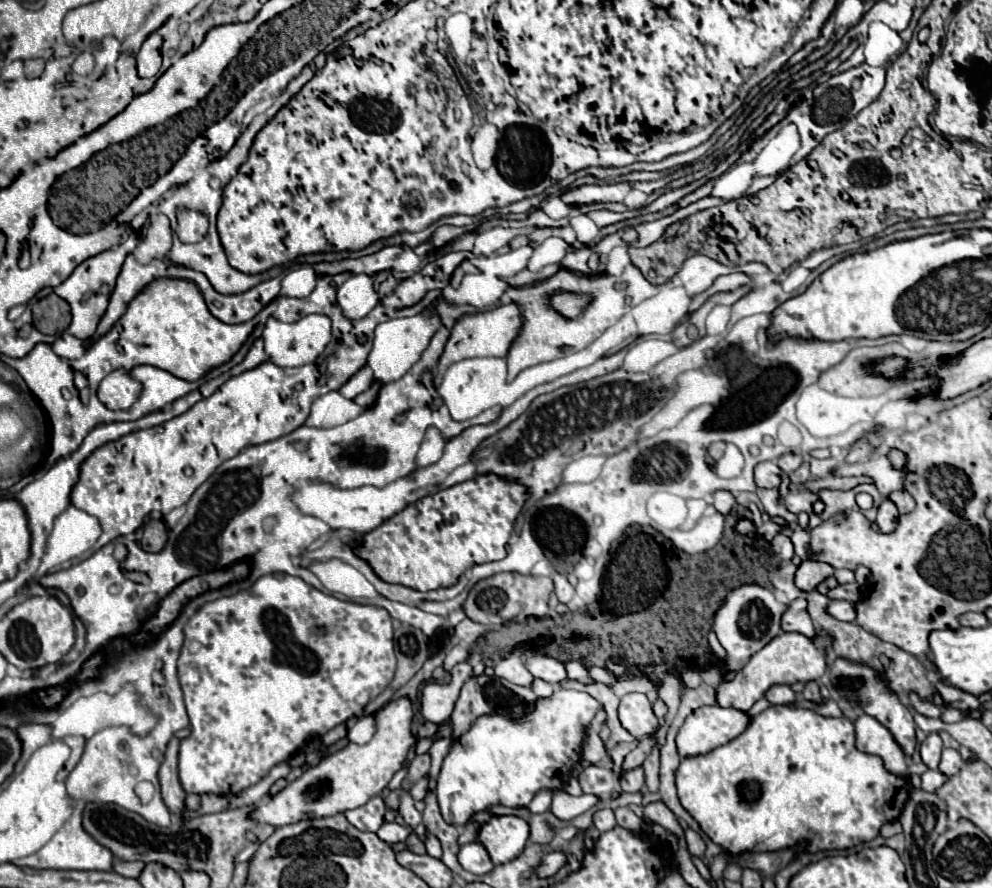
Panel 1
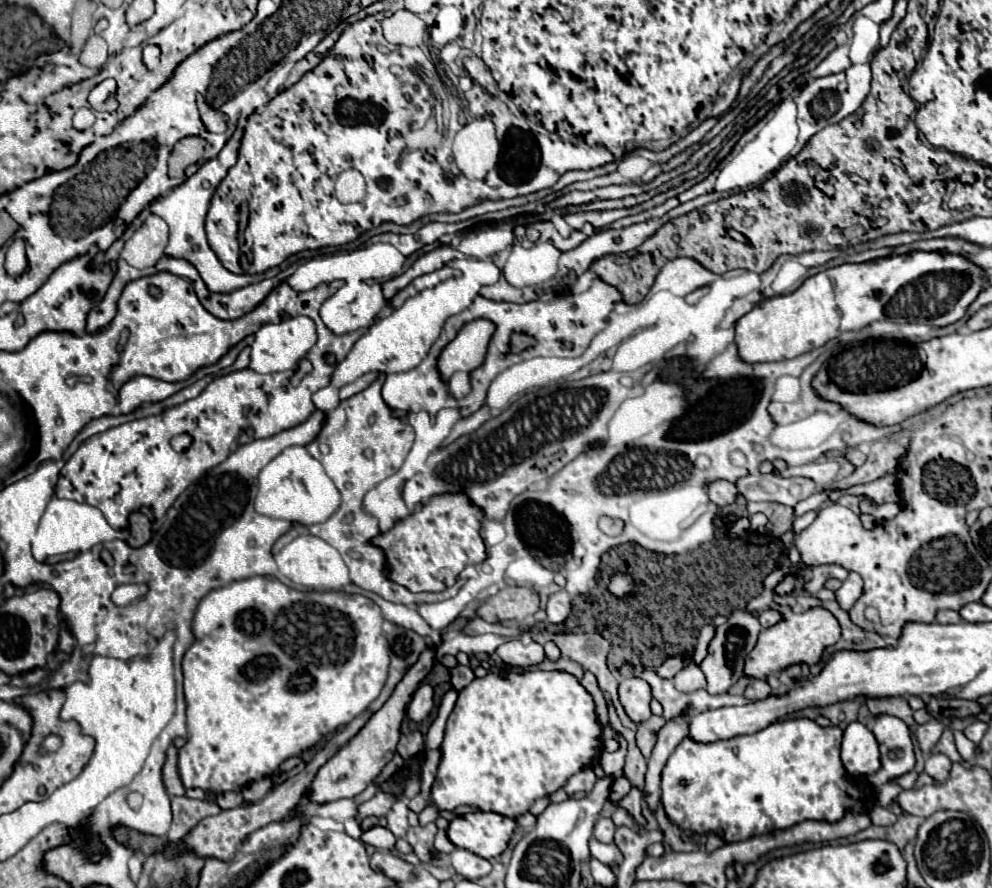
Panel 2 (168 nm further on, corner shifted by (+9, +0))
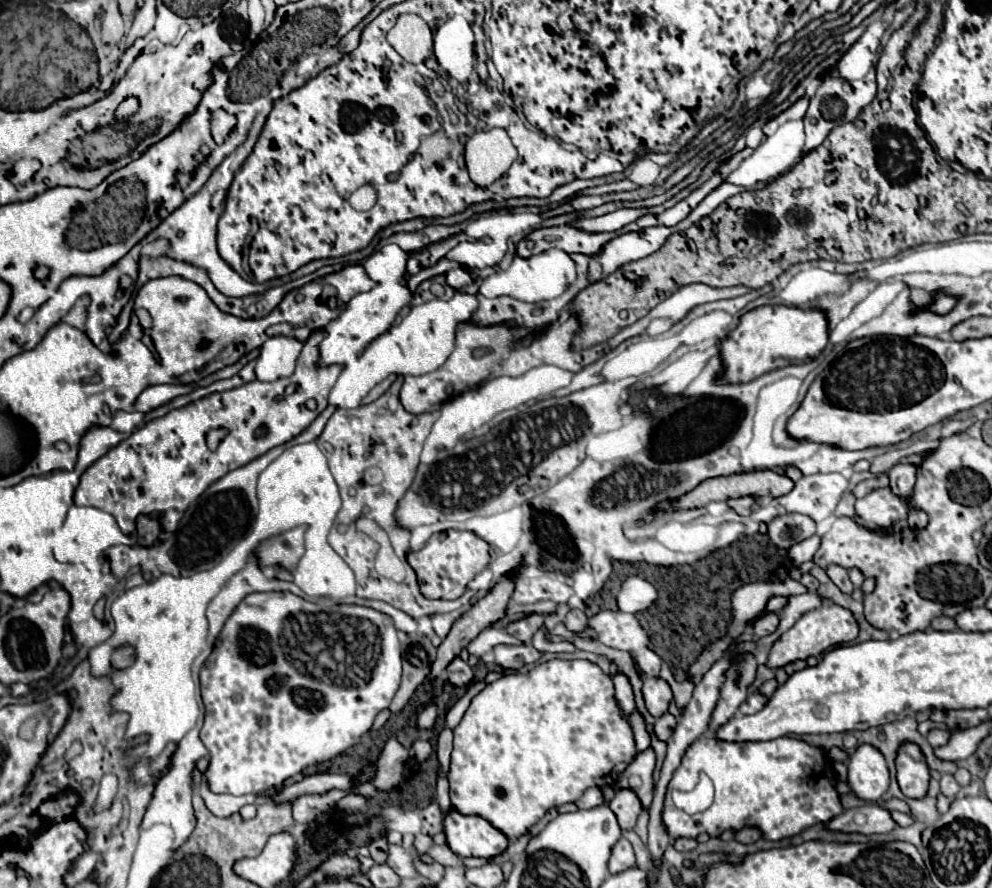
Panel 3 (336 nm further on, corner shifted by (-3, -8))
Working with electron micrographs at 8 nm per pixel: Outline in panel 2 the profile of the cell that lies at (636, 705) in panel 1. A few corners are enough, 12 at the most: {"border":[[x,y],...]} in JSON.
{"border":[[639,677],[619,683],[619,701],[635,725],[651,717],[651,687]]}

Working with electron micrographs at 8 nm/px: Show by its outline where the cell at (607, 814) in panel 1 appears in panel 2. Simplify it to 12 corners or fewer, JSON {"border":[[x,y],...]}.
{"border":[[599,817],[593,835],[601,843],[613,843],[615,823]]}

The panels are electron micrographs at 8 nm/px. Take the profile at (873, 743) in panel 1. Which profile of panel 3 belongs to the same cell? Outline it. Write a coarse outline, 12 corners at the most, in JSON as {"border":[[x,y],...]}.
{"border":[[875,747],[851,755],[847,785],[861,801],[889,789],[889,769]]}

